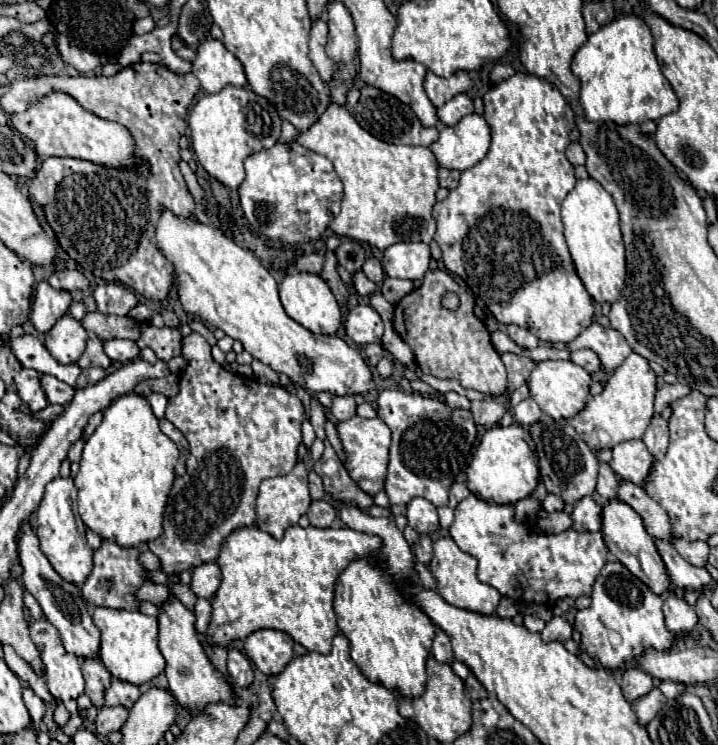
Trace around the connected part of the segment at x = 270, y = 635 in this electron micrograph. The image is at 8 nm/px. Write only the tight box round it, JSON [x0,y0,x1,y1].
[244,630,294,676]

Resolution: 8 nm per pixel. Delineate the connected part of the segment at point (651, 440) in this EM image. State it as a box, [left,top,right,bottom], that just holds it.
[642,415,669,462]

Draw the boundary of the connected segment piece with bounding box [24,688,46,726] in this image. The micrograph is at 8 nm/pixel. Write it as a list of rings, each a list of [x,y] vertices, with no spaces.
[[[26,688],[24,690],[24,704],[32,716],[32,724],[38,726],[42,722],[42,716],[44,716],[44,710],[46,710],[46,704],[34,694],[32,688]]]

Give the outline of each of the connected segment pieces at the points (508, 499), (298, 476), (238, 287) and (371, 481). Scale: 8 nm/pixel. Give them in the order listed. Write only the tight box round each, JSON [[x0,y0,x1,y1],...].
[[466,424,538,504],[256,462,312,540],[156,208,374,396],[336,418,390,496]]

